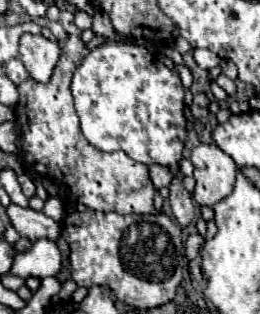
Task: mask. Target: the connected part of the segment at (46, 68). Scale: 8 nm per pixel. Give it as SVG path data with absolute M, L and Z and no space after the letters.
M22 34L18 58L36 82L48 82L60 58L60 46L56 44L56 40L48 40L42 34Z

